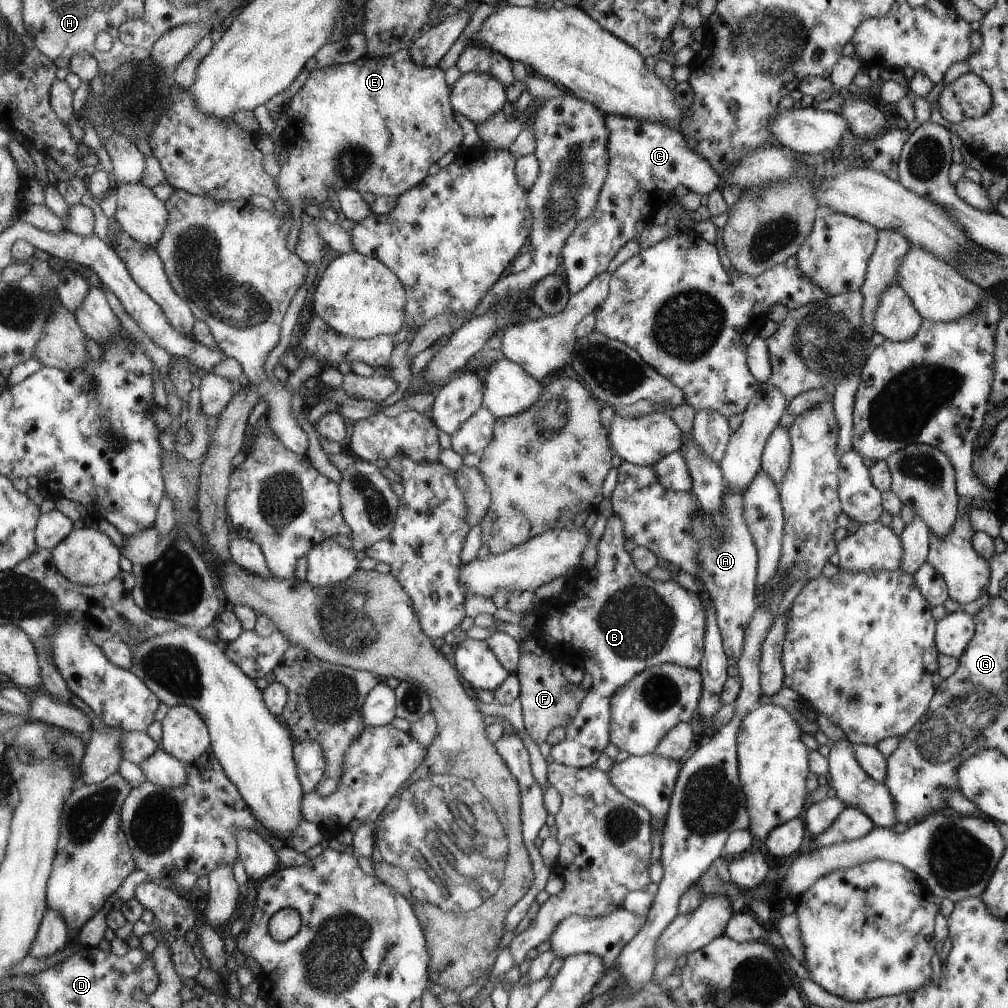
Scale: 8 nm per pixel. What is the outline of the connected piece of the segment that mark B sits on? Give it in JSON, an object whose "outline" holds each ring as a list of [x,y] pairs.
{"outline":[[[609,516],[605,526],[605,530],[601,539],[599,540],[596,549],[597,549],[597,560],[592,568],[582,569],[580,567],[575,568],[575,572],[571,576],[566,578],[566,584],[561,590],[561,593],[556,598],[551,598],[547,600],[540,600],[539,604],[535,608],[537,612],[537,624],[535,624],[535,629],[533,630],[536,638],[548,648],[553,656],[558,659],[561,664],[571,664],[579,669],[583,670],[583,674],[588,674],[591,677],[591,687],[587,690],[587,694],[581,698],[581,704],[577,708],[577,712],[569,718],[569,722],[565,724],[565,736],[557,745],[553,745],[549,756],[551,760],[561,766],[569,766],[575,768],[583,767],[592,767],[599,755],[602,753],[602,750],[609,744],[609,698],[611,694],[614,694],[619,686],[623,686],[625,682],[631,681],[631,678],[635,677],[635,674],[641,672],[649,666],[656,666],[657,664],[669,663],[675,664],[681,667],[693,668],[698,670],[702,662],[702,649],[703,642],[705,641],[705,623],[706,623],[706,614],[703,614],[703,606],[699,602],[699,598],[691,592],[687,592],[685,588],[681,588],[674,581],[668,582],[653,582],[649,580],[648,576],[643,576],[639,574],[634,562],[631,562],[629,554],[625,552],[623,548],[625,544],[625,538],[623,538],[623,530],[621,530],[621,520],[617,516]]]}

